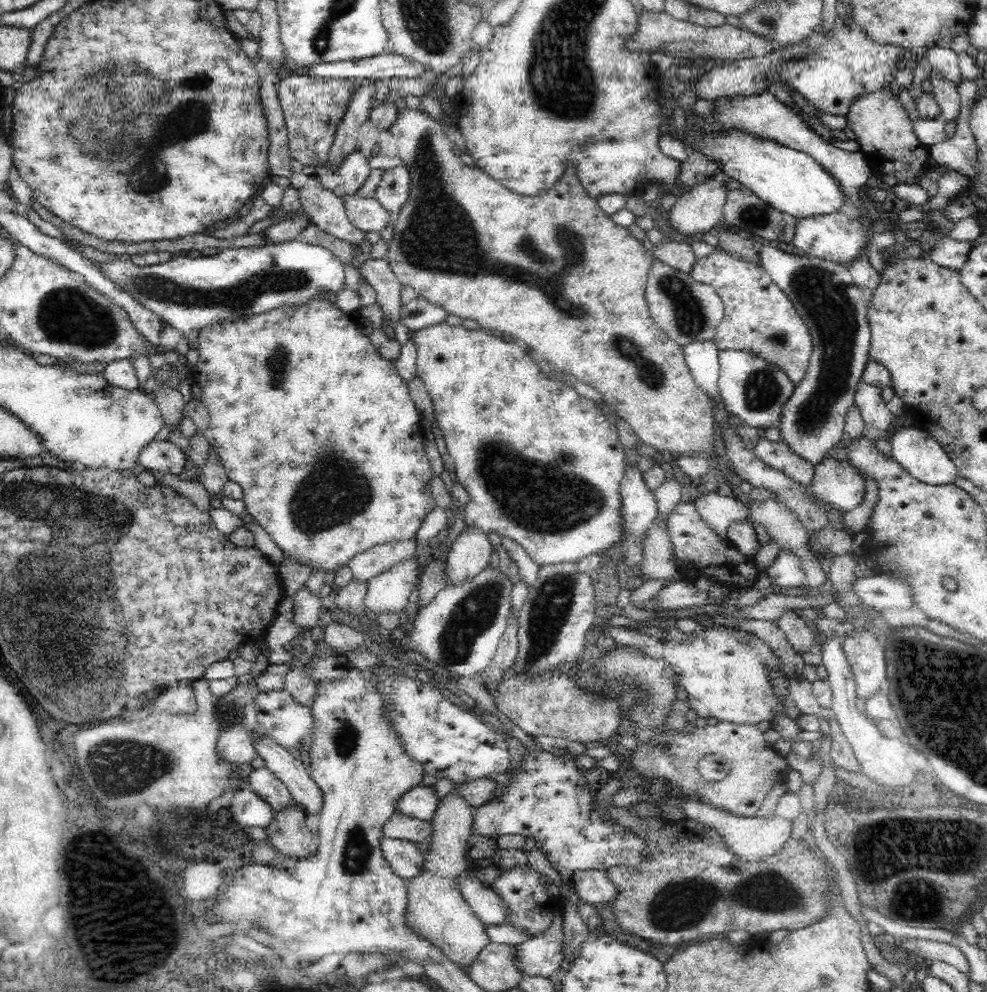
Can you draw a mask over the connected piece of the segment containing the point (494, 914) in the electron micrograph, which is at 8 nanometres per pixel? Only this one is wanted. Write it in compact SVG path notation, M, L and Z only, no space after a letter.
M466 871L460 876L458 889L462 897L468 902L474 915L483 924L502 924L506 920L506 909L502 901L479 880L472 881Z

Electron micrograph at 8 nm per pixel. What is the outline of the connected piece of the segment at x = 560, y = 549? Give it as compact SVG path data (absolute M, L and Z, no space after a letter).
M445 321L431 324L412 332L412 344L416 351L416 376L422 381L426 394L430 397L433 406L433 417L436 428L444 437L446 450L454 463L453 478L468 493L470 500L463 510L461 521L465 528L473 528L489 536L491 532L514 540L522 546L532 562L539 566L561 563L578 563L585 557L598 555L599 552L611 547L621 537L620 520L620 484L627 472L624 464L625 448L619 440L617 428L610 425L597 408L596 403L579 395L572 387L556 379L544 377L534 364L534 358L528 351L524 351L519 343L504 336L485 332L484 330L469 330L462 325L449 325Z

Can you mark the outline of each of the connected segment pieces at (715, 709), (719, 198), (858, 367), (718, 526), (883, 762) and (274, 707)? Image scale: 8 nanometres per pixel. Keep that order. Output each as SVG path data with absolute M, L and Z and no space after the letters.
M607 623L596 624L593 630L608 635L615 646L636 647L638 651L646 653L652 658L659 658L668 663L674 672L676 678L680 681L684 688L684 698L691 705L691 708L697 712L697 716L702 718L713 717L717 721L726 721L734 724L763 724L764 721L771 721L773 713L782 714L781 705L772 695L772 689L766 679L767 668L779 668L782 673L778 659L772 655L770 649L760 640L739 631L728 633L720 627L716 628L716 624L708 623L709 629L707 633L698 633L697 635L687 635L685 643L664 643L656 637L648 637L640 635L633 629L626 627L613 627Z
M718 172L678 196L677 202L669 210L674 230L687 235L712 232L724 220L728 178L718 180Z
M764 242L764 249L759 254L761 266L765 273L778 285L778 288L793 302L797 313L807 324L812 335L814 350L810 358L808 372L795 385L792 396L784 404L780 413L780 441L786 444L788 451L800 457L804 463L816 468L823 464L833 451L836 451L845 438L844 425L848 410L853 407L854 391L861 381L863 370L869 357L871 345L871 328L867 318L867 310L871 304L873 290L878 286L880 278L868 263L866 254L860 256L852 266L840 266L833 262L821 261L815 256L799 257Z
M703 492L694 502L704 522L708 523L718 536L726 539L728 528L734 522L747 522L755 531L760 546L769 540L768 531L750 515L750 511L738 499L720 494Z
M816 607L815 614L817 618L814 627L819 632L819 650L822 664L826 669L828 686L832 691L831 710L834 712L834 718L843 730L842 734L848 739L851 749L860 765L862 772L868 776L870 780L878 782L877 784L886 784L886 786L906 786L914 780L914 772L910 770L910 766L906 764L906 754L908 748L902 744L902 740L887 738L882 736L880 731L867 716L862 714L857 708L857 696L855 693L855 682L851 668L848 662L848 657L845 655L842 646L843 635L836 633L836 626L842 624L844 620L833 619L828 617L822 611L822 608Z
M286 689L258 693L253 706L259 731L269 736L278 746L289 752L300 752L300 748L304 748L306 752L312 750L312 738L316 734L314 729L316 719L311 707L294 700Z

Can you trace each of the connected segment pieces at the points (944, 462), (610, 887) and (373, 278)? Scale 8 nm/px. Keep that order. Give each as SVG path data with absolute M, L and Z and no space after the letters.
M916 428L901 429L889 440L891 458L926 485L952 484L958 468L936 440Z
M576 869L571 872L571 882L580 901L590 905L612 902L615 886L602 869Z
M386 258L369 259L361 266L361 272L376 291L376 298L383 310L383 316L393 330L399 322L402 306L400 303L400 294L402 294L400 281L392 272Z

